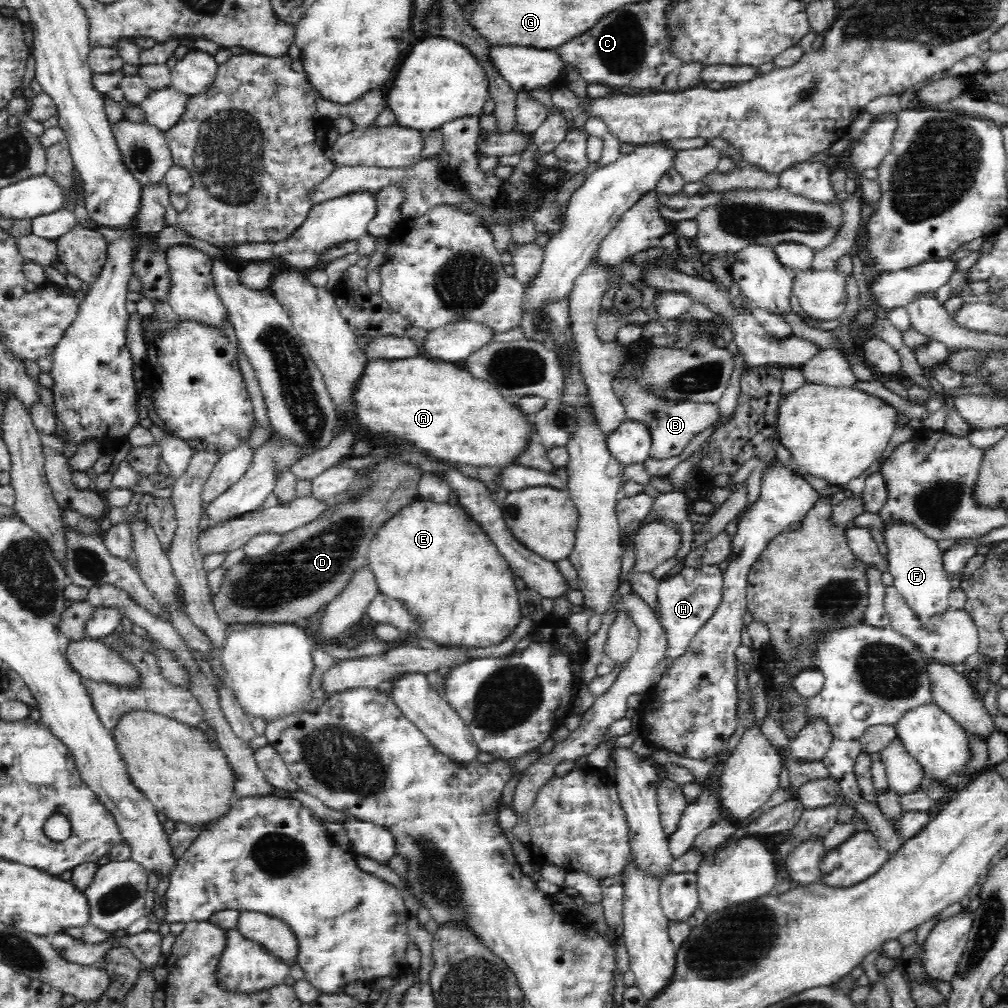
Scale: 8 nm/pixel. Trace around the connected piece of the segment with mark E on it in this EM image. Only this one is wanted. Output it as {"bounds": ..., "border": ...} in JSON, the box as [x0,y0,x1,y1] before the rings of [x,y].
{"bounds":[368,498,522,649],"border":[[[420,498],[392,516],[376,532],[368,550],[379,592],[399,600],[420,629],[420,635],[446,649],[493,648],[516,631],[522,614],[512,569],[496,545],[457,504],[436,504]]]}

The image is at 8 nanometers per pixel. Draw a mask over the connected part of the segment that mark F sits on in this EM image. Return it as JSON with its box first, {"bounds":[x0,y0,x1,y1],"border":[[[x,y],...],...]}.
{"bounds":[883,524,952,625],"border":[[[894,524],[883,530],[886,549],[887,568],[894,576],[893,585],[914,613],[916,620],[922,625],[931,620],[940,619],[949,609],[948,600],[952,592],[951,580],[944,572],[942,564],[943,552],[938,549],[937,541],[924,536],[915,526]]]}

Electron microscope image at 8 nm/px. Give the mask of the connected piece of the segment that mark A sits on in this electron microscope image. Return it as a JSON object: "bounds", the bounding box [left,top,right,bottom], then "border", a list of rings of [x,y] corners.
{"bounds":[356,354,536,468],"border":[[[421,354],[400,360],[369,360],[366,372],[356,390],[356,424],[374,435],[390,434],[398,440],[421,448],[426,453],[464,466],[476,468],[507,468],[530,448],[536,437],[535,424],[518,407],[516,399],[509,400],[492,383],[474,377],[459,364],[434,361]]]}

